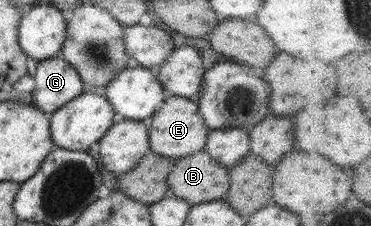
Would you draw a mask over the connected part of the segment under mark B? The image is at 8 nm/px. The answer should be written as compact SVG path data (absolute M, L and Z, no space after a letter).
M205 151L175 158L177 163L165 177L168 194L184 199L190 206L219 200L225 197L229 189L228 169L215 163Z

